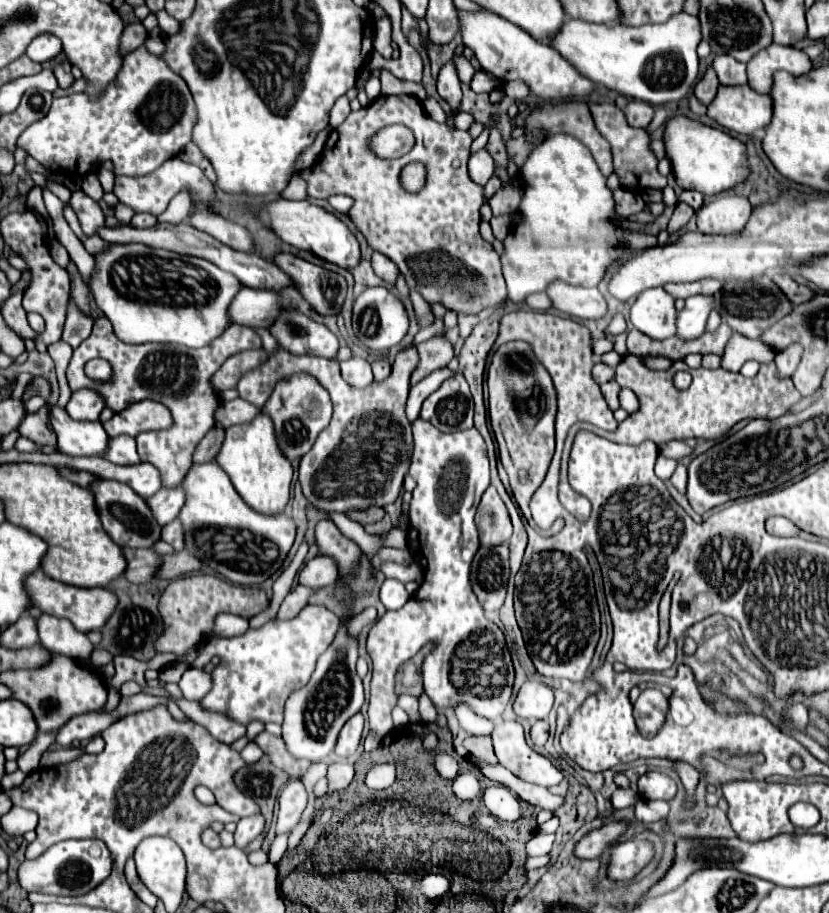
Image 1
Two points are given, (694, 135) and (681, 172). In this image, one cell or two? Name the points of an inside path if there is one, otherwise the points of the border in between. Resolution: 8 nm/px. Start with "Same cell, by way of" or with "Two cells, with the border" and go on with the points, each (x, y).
Same cell, by way of (692, 154)

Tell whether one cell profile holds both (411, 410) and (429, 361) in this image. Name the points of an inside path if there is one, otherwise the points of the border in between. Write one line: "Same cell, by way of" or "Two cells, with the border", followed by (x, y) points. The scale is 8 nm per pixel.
Two cells, with the border (411, 387), (418, 384), (422, 378), (431, 374), (434, 370), (448, 366)

